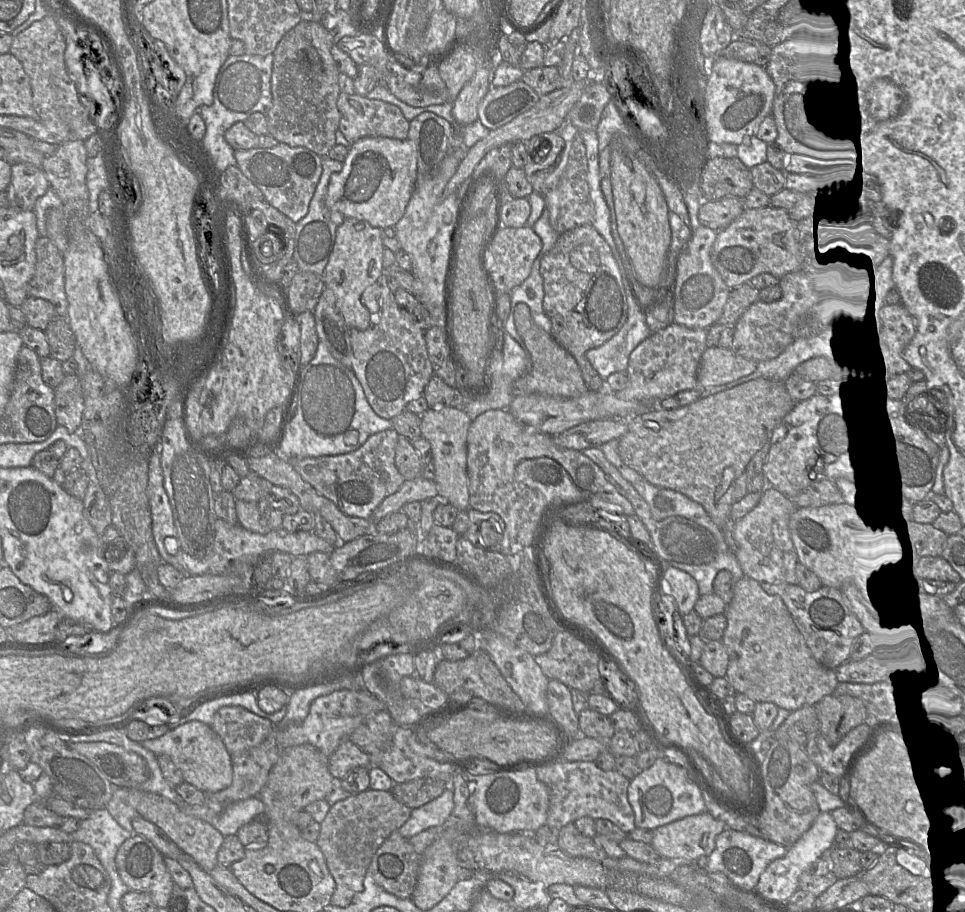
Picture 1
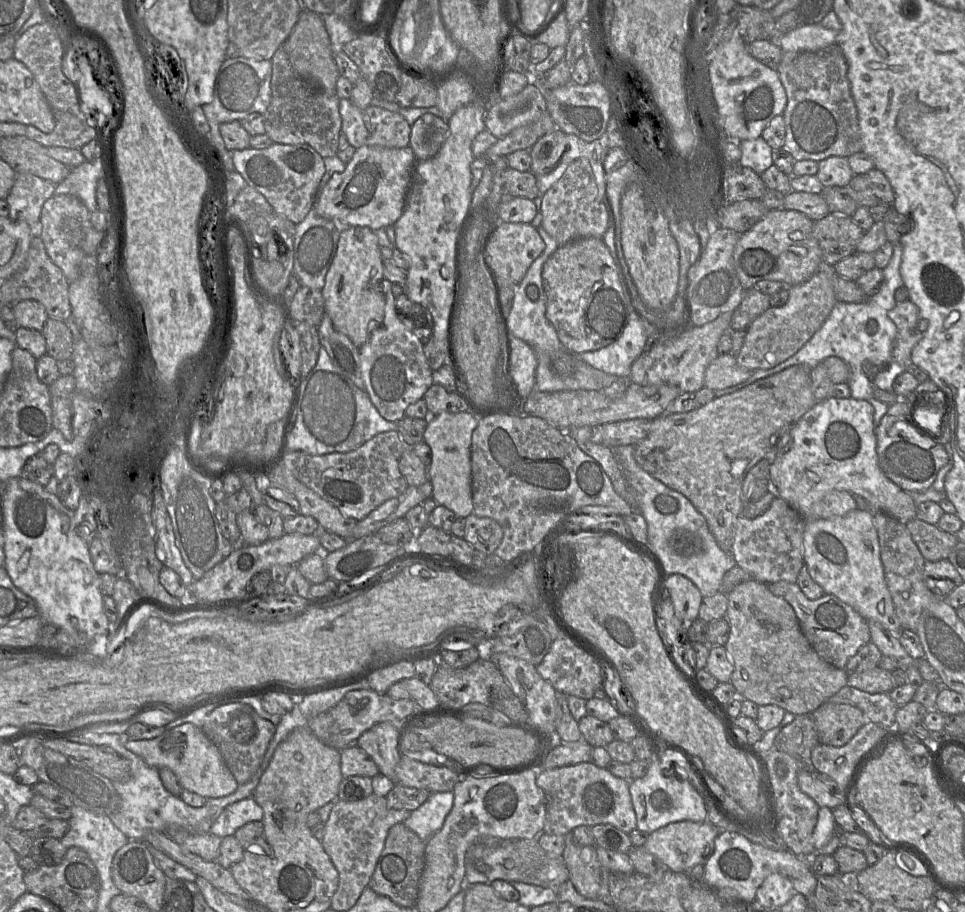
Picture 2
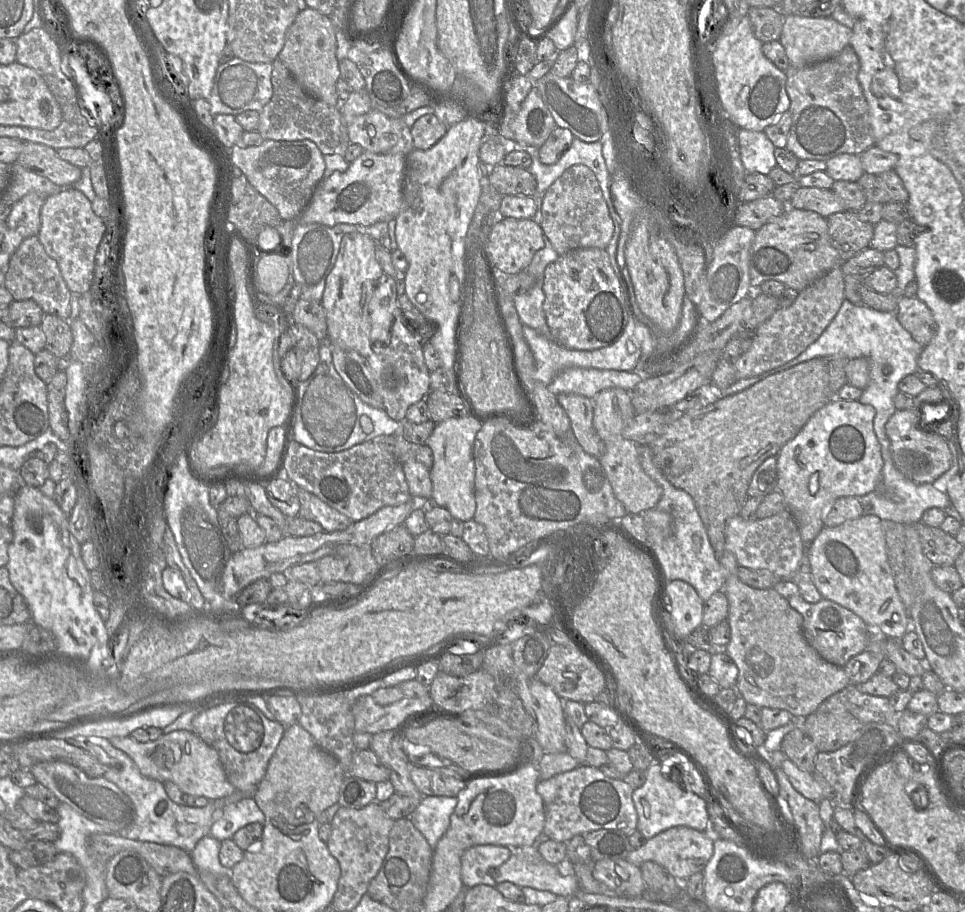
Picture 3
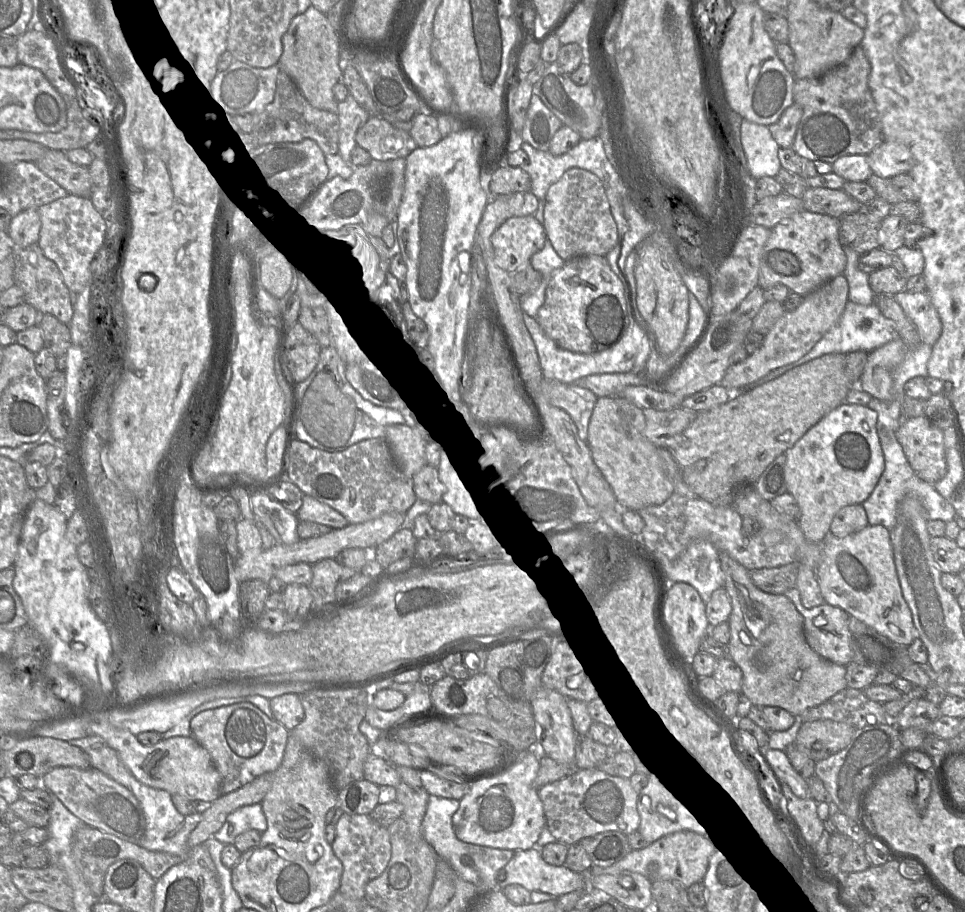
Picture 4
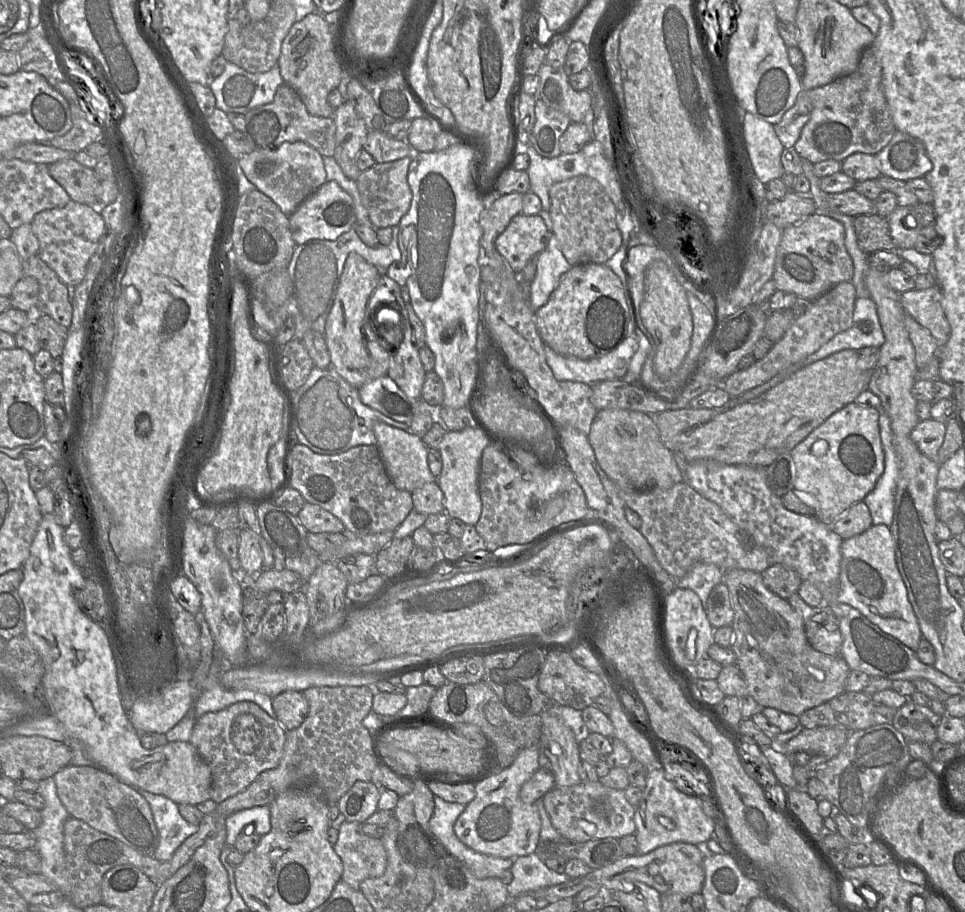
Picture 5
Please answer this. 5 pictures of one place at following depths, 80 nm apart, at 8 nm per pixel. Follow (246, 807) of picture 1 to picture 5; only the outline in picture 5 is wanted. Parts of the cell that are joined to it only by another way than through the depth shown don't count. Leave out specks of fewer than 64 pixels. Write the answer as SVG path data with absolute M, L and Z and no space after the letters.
M269 806L237 811L226 818L225 828L226 844L230 846L234 846L237 836L244 831L265 835L271 829Z

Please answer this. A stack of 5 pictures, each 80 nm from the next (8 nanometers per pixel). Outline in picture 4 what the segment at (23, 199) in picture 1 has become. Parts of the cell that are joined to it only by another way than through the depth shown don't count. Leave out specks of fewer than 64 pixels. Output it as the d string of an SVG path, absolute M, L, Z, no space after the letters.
M31 208L11 218L8 235L15 248L25 248L38 243L40 229L41 220L38 208Z

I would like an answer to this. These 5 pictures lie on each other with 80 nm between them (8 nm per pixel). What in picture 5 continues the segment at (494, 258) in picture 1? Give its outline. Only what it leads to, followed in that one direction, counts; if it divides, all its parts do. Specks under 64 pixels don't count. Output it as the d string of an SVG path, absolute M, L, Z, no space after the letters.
M518 214L497 237L495 246L515 273L520 273L532 256L547 246L549 231L539 215Z

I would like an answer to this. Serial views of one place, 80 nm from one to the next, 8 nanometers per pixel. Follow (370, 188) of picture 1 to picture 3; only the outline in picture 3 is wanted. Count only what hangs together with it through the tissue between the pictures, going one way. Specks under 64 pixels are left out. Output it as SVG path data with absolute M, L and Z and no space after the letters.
M365 150L349 164L345 172L335 171L327 180L318 184L308 205L294 222L302 224L316 223L329 227L341 223L370 226L377 222L384 221L388 223L390 220L396 219L403 197L406 157L407 155L404 154L375 154Z

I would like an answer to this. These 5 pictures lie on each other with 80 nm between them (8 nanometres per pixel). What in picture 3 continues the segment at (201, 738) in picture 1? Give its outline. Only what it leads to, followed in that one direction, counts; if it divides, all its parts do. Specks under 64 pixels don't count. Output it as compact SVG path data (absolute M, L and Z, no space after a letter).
M176 730L146 743L138 742L131 736L114 736L109 740L134 761L143 776L162 783L171 781L187 795L216 800L236 791L226 777L217 751L193 731Z

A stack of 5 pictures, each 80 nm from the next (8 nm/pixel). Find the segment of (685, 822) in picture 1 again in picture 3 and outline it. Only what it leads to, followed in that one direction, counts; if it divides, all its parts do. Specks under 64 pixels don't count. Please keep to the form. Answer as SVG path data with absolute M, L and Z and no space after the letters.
M708 821L708 831L697 831L685 826L676 826L669 828L665 831L660 832L654 837L648 839L645 844L641 847L633 849L627 856L626 861L629 863L640 867L640 865L646 861L652 861L663 868L665 868L672 877L677 879L680 882L686 881L691 875L703 871L707 862L710 860L713 855L713 840L712 834L709 830L709 821Z

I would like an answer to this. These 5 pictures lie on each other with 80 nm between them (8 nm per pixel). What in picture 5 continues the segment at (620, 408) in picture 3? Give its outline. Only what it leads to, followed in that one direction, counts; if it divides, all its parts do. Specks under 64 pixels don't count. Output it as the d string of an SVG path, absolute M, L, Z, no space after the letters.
M624 409L600 410L591 425L588 441L601 469L623 490L669 489L684 481L673 452L661 441L651 415Z

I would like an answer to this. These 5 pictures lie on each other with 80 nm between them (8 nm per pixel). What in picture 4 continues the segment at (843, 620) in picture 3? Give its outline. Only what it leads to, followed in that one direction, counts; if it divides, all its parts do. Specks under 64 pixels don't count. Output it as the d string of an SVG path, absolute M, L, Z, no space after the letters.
M797 587L787 590L784 594L804 618L804 637L808 645L824 659L846 666L854 657L852 637L849 630L850 615L840 607L824 602L823 604L806 608L801 601Z

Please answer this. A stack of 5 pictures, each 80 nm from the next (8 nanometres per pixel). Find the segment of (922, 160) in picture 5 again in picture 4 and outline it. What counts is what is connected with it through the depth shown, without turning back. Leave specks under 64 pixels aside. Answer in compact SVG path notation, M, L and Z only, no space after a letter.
M884 142L868 155L868 163L873 174L882 178L893 178L899 174L909 174L914 158L906 145Z

